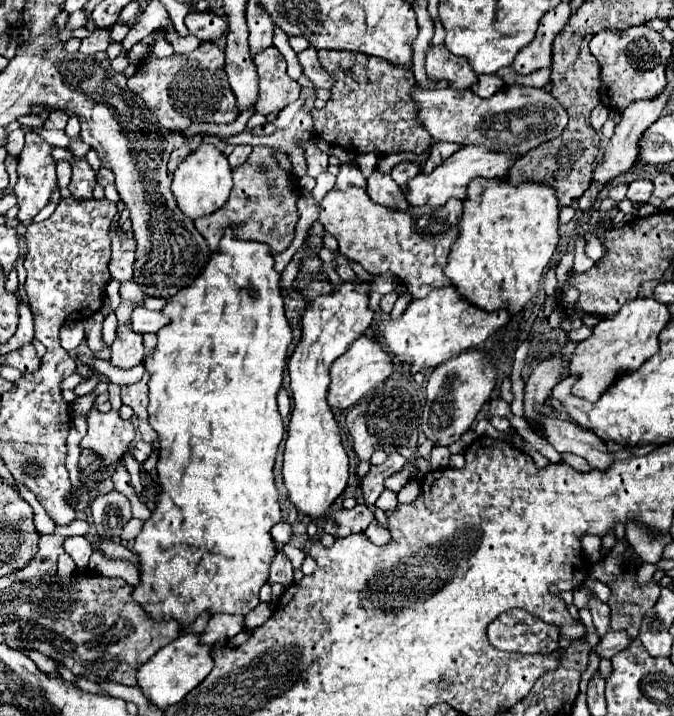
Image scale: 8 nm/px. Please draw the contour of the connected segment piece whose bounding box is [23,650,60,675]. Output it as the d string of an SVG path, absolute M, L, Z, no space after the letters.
M24 650L23 652L28 656L31 660L35 662L37 667L46 674L56 673L59 674L57 665L53 662L53 660L44 656L42 653L36 650Z

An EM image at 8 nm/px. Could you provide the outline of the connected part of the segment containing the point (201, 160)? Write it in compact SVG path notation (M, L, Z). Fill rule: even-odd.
M200 144L200 148L186 156L186 160L174 172L172 192L176 196L180 212L190 220L198 220L220 210L224 202L228 202L230 190L232 190L232 168L226 156L222 156L222 152L214 144Z

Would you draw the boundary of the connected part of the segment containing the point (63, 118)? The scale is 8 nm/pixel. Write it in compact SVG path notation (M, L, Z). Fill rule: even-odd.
M56 112L56 114L50 114L50 116L46 118L44 128L46 128L46 130L52 130L52 128L54 128L54 130L64 130L66 122L68 122L68 116L66 116L66 114Z

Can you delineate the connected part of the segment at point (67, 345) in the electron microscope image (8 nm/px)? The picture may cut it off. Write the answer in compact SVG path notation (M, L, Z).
M68 322L60 330L60 346L68 352L76 350L84 342L84 324L82 322Z

